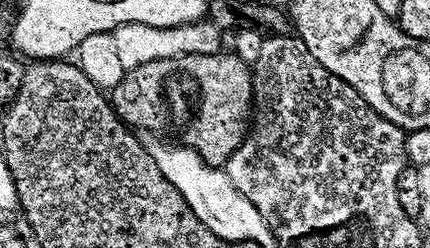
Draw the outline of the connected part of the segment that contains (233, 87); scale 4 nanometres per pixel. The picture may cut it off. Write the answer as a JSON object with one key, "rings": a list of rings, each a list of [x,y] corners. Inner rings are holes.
{"rings":[[[221,51],[219,53],[195,53],[194,55],[190,55],[190,59],[186,59],[186,61],[183,61],[180,57],[180,67],[182,67],[182,69],[190,69],[190,73],[194,73],[196,77],[200,77],[200,83],[202,83],[202,89],[204,89],[204,105],[202,105],[200,123],[194,123],[194,127],[192,127],[192,131],[190,131],[190,135],[188,135],[190,143],[194,143],[193,151],[197,153],[207,165],[214,165],[217,167],[227,166],[230,155],[234,155],[234,151],[238,151],[238,147],[244,142],[244,138],[247,137],[250,132],[250,118],[252,115],[252,70],[249,62],[243,61],[242,58],[237,57],[235,52]]]}

